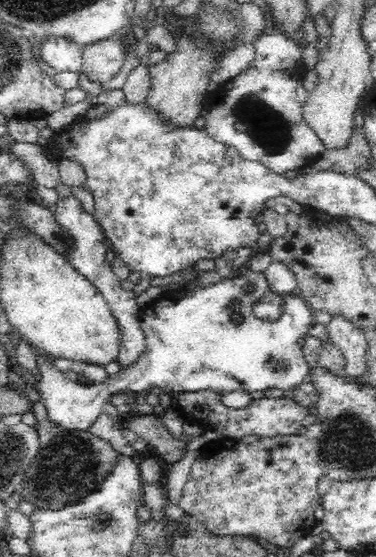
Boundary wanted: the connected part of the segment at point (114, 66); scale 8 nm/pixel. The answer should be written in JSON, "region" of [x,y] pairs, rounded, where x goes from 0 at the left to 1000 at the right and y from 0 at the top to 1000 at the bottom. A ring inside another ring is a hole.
{"region":[[[290,70],[229,81],[218,93],[215,129],[234,144],[277,151],[314,135],[335,101],[319,72]]]}

